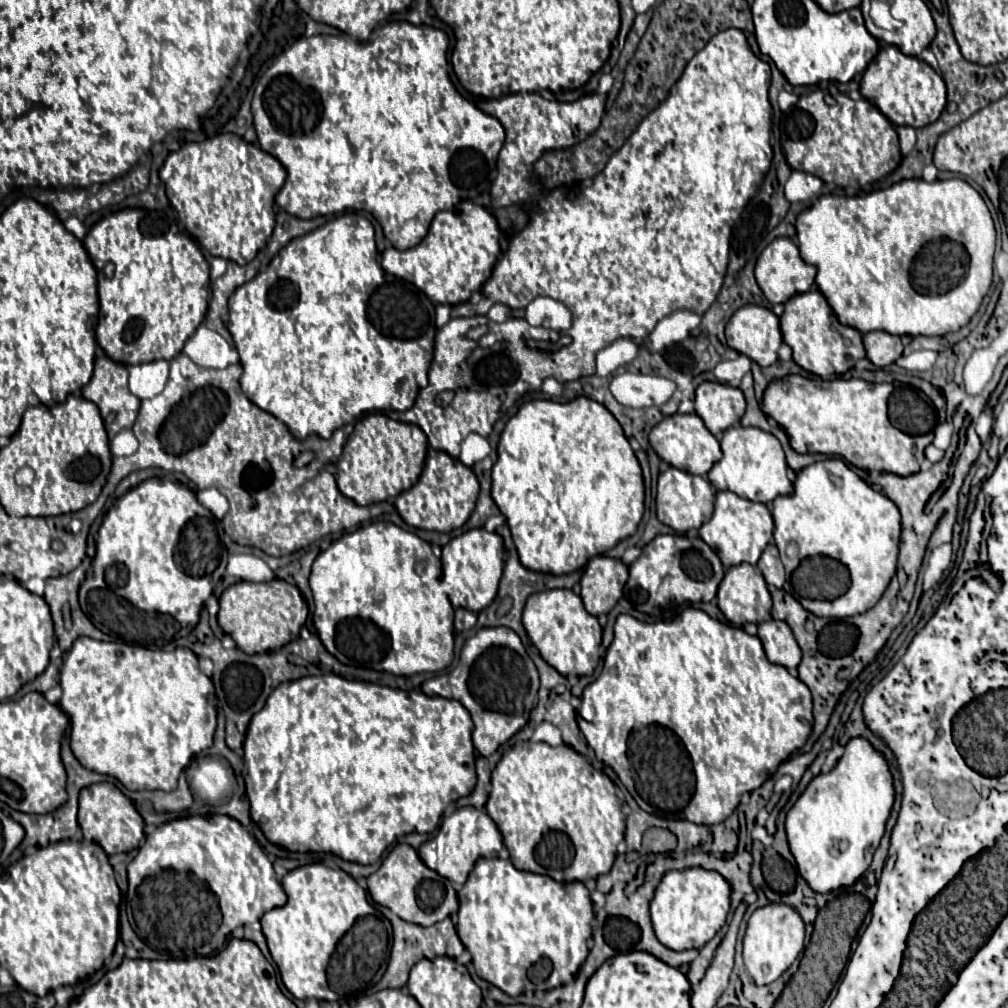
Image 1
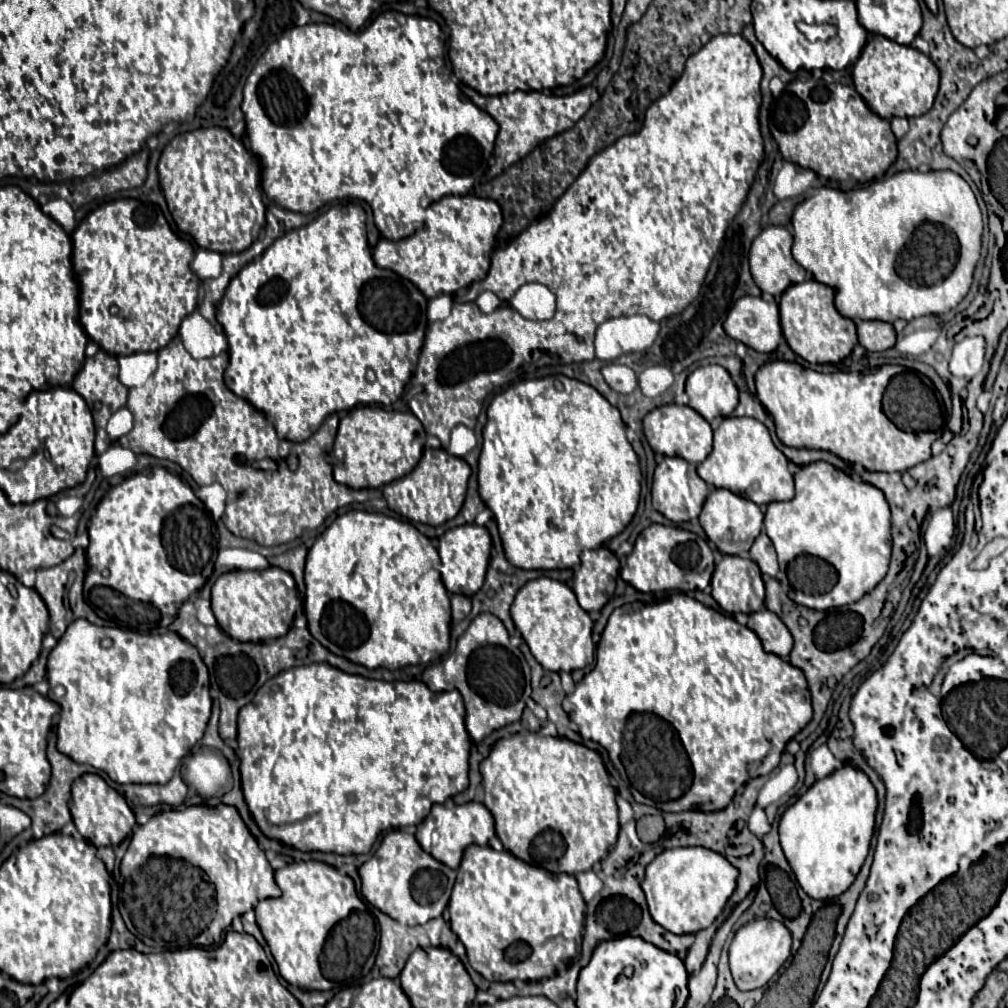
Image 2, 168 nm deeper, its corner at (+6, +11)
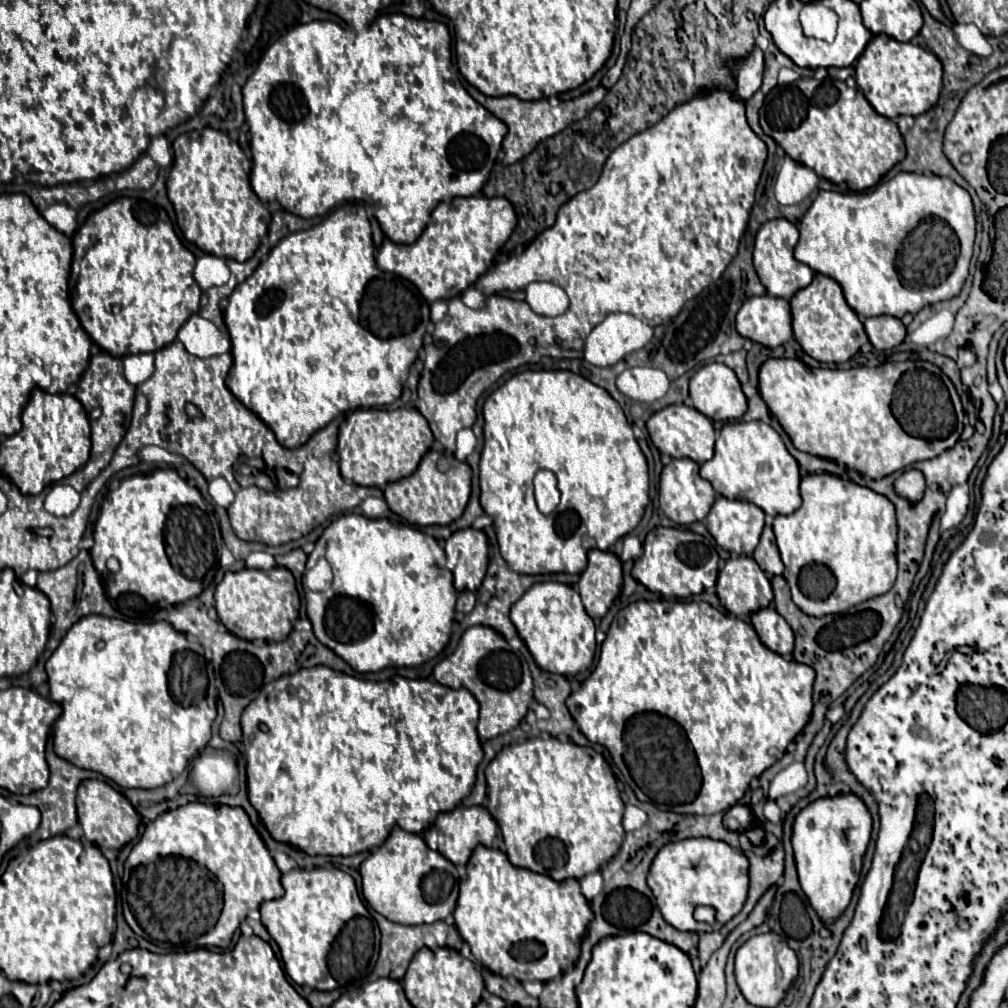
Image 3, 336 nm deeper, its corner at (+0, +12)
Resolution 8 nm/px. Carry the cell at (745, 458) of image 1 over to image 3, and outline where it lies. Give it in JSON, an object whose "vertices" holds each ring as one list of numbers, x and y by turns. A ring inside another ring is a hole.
{"vertices":[[763,421,725,423,717,437,713,459,701,465,701,477,723,497,755,503,771,517,789,515,801,507,799,465,785,449,779,433]]}

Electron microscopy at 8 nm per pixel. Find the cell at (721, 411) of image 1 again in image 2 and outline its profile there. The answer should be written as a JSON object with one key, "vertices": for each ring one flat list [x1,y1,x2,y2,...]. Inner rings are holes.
{"vertices":[[717,364,693,370,685,382,685,392,689,396,689,406,709,422,717,416,729,416,739,402,735,382,729,372]]}

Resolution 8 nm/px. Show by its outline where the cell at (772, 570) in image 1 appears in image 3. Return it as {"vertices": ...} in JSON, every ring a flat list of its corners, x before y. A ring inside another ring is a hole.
{"vertices":[[765,525,763,533,761,533,761,541,759,541,759,545,753,553,753,559,759,563,759,567,765,573,771,573,771,575,781,575,783,573,783,561,779,557,771,525]]}

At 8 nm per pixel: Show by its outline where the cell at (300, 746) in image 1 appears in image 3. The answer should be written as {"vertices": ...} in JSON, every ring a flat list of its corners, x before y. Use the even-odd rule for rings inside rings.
{"vertices":[[315,665,311,669,301,669,293,675,283,675,273,683,261,689,261,695,249,703,249,707,241,715,241,728,245,759,247,759,247,789,249,801,263,819,267,831,275,841,293,845,307,855,355,855,361,851,371,851,379,847,391,829,399,825,409,833,421,833,433,819,437,811,451,811,463,797,467,797,475,783,477,765,483,759,483,749,477,735,477,717,479,703,467,689,449,689,441,683,431,683,425,679,398,678,398,684,393,681,365,681,341,671,333,671,325,665],[259,725,267,725,267,731,261,731]]}

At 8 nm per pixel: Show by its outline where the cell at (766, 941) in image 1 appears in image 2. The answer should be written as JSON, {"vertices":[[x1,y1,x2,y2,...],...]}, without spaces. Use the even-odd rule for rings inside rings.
{"vertices":[[763,918,737,930,729,946,729,968,739,990,755,990,765,986,779,972,779,968,787,962,789,956,791,956,789,930,781,922]]}

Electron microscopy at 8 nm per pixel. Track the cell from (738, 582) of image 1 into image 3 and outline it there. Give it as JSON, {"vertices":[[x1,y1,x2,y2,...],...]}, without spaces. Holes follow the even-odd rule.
{"vertices":[[733,557,719,571,717,595,721,605,733,615,751,615,768,607,773,589,766,573,753,557]]}

